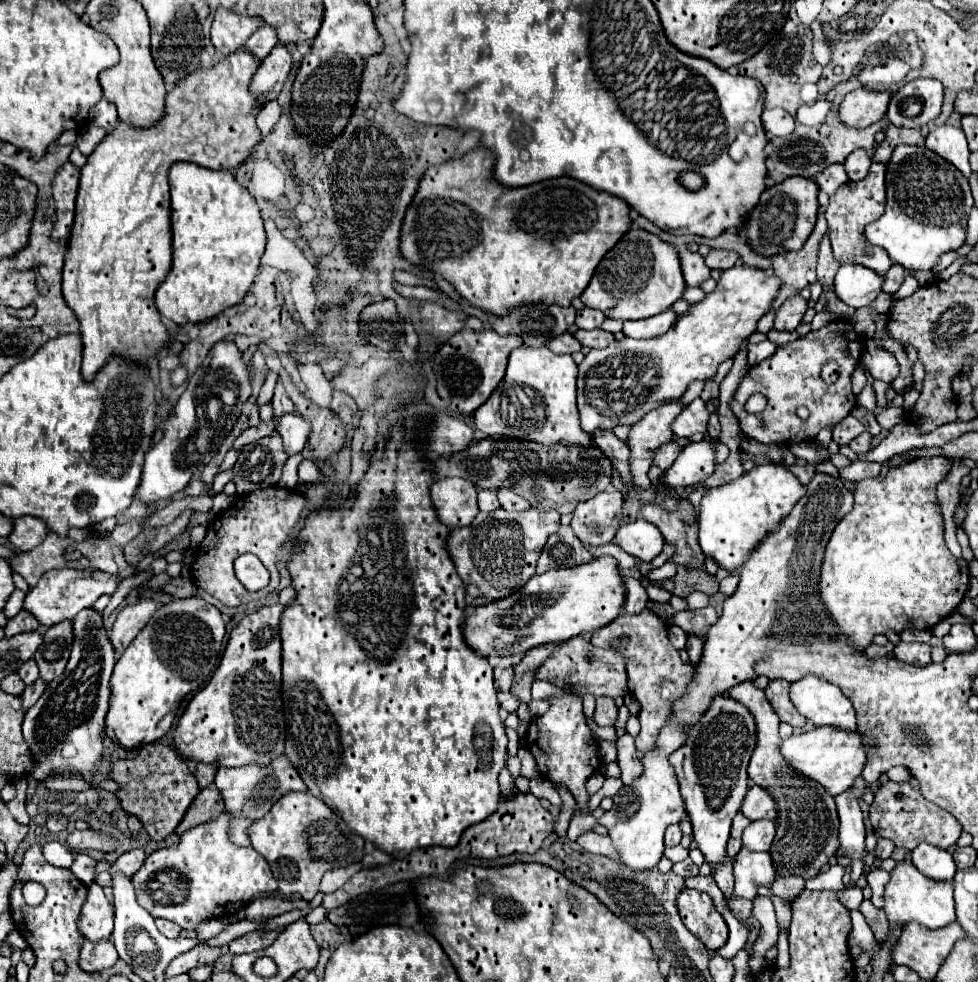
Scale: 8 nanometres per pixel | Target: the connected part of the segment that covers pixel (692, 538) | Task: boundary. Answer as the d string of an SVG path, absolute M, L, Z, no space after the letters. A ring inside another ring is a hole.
M678 500L678 510L674 514L668 514L660 506L644 506L642 516L662 532L666 542L676 544L676 564L690 566L694 562L694 568L704 568L704 554L698 544L698 524L694 522L692 504L688 500Z

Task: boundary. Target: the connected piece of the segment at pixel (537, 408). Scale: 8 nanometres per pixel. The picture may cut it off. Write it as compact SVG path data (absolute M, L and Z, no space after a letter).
M520 346L510 354L504 380L474 412L474 424L486 436L520 438L540 444L580 444L590 448L592 434L580 428L576 408L578 366L570 354L554 354L546 346Z

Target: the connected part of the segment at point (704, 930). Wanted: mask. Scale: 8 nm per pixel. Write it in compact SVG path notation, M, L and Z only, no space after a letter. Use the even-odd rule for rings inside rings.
M688 888L682 890L678 896L678 912L684 926L698 936L708 949L717 951L725 944L728 926L706 892Z

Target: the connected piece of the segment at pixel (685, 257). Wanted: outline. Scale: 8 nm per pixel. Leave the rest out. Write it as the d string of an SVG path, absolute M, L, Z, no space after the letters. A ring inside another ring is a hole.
M678 248L678 258L688 286L700 286L704 280L710 278L710 268L704 264L704 258L698 252Z

